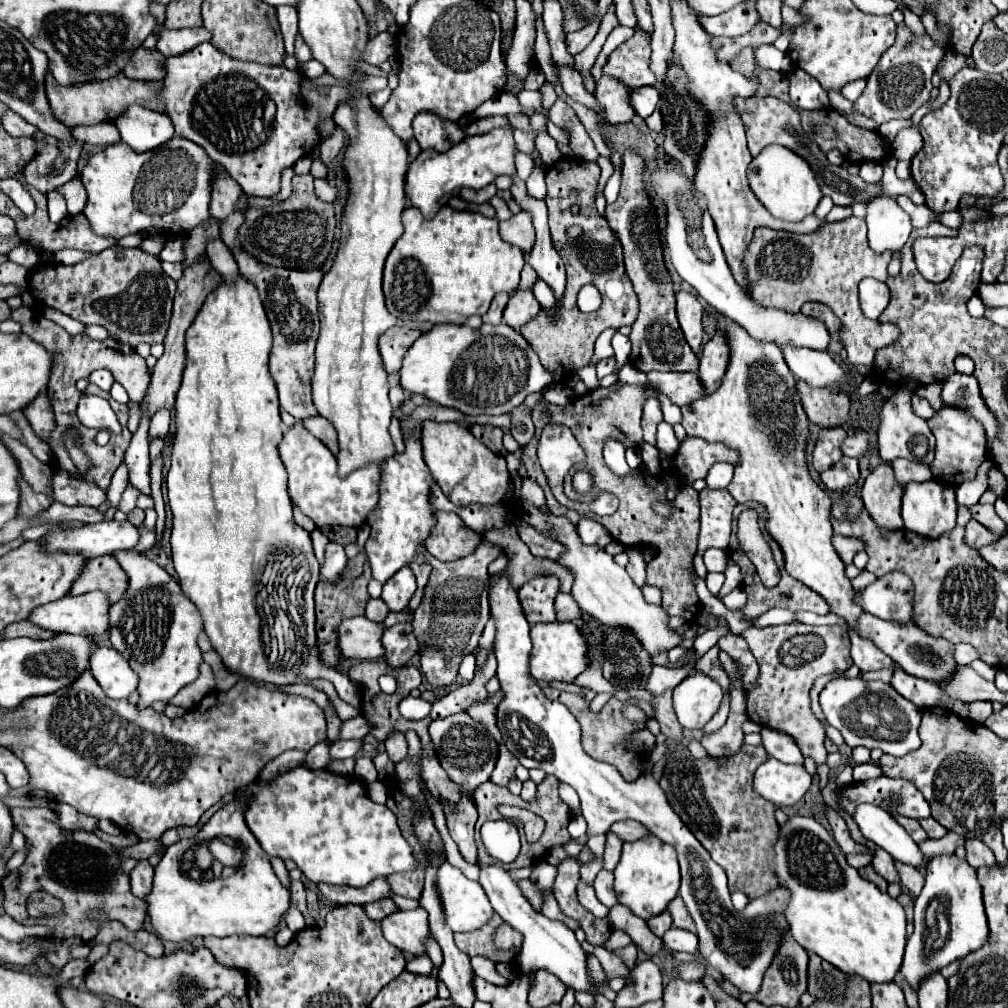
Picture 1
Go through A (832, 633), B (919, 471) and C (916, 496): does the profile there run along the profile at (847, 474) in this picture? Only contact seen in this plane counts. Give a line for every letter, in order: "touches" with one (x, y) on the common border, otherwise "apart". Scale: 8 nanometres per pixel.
A: apart
B: apart
C: apart

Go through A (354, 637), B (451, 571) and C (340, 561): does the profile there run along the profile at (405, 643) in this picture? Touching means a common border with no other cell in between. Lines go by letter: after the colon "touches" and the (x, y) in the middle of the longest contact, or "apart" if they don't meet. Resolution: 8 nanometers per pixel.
A: touches (382, 644)
B: touches (416, 636)
C: apart

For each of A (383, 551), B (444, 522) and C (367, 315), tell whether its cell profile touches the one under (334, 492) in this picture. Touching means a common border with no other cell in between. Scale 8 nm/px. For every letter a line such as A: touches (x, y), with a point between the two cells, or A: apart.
A: touches (379, 494)
B: apart
C: touches (355, 469)

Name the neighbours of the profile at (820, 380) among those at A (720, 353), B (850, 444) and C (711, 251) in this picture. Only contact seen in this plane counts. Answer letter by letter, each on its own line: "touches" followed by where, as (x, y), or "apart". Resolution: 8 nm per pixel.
A: apart
B: apart
C: touches (803, 346)

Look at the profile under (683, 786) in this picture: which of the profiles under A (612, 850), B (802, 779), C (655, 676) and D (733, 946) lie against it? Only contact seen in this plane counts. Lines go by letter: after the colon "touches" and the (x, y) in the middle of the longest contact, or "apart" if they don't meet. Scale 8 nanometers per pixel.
A: apart
B: touches (753, 787)
C: touches (664, 693)
D: touches (694, 835)

